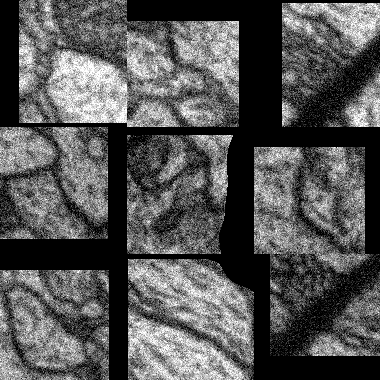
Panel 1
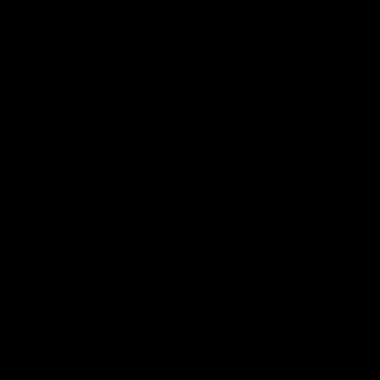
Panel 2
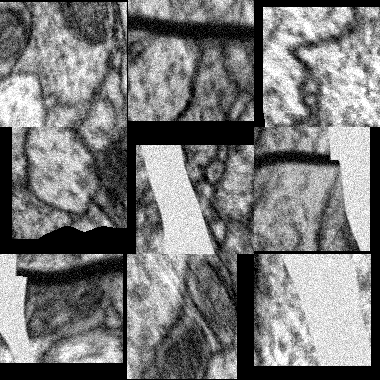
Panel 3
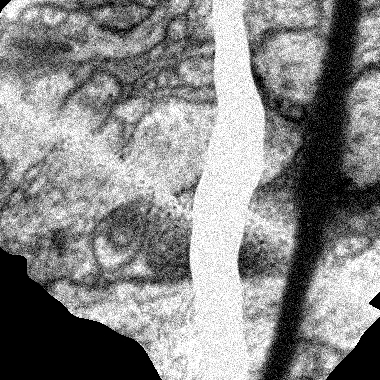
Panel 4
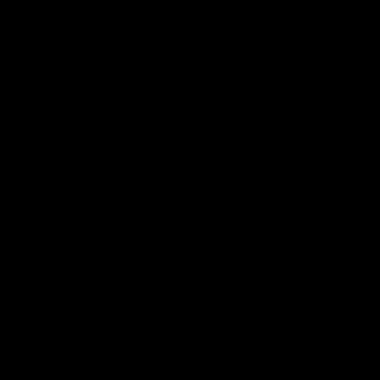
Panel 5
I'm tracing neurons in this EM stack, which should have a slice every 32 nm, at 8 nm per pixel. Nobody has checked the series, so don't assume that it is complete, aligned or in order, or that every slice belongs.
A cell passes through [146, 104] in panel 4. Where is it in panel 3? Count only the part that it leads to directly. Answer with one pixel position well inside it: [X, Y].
[58, 119]

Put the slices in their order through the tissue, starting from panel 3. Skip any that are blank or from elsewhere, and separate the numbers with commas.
3, 1, 4

